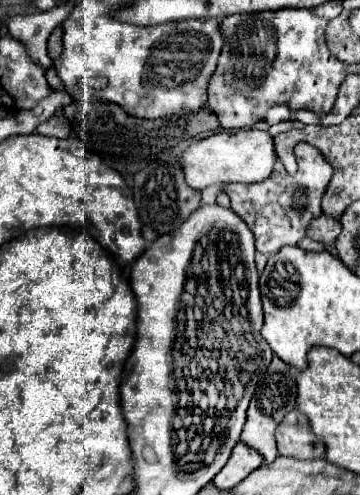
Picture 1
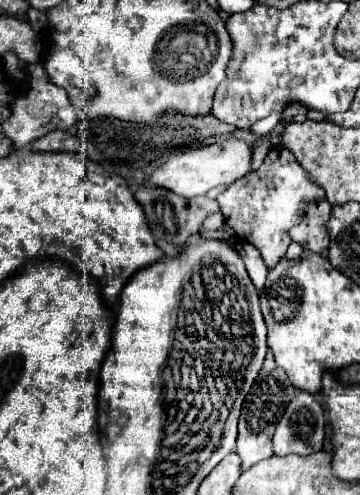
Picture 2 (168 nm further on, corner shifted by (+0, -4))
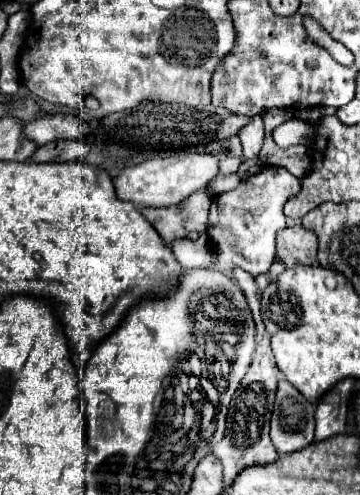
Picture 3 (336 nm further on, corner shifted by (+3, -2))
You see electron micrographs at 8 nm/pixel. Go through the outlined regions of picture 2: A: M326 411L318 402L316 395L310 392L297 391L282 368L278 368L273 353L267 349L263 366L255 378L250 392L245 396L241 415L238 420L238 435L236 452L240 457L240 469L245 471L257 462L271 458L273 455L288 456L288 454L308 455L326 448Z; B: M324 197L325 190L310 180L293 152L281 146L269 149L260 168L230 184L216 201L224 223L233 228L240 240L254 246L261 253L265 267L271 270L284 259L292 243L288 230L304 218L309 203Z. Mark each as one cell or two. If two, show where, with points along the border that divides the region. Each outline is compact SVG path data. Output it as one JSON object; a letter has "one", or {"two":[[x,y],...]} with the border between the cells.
{"A":{"two":[[297,391],[286,404],[272,433],[271,446],[274,454]]},"B":"one"}

